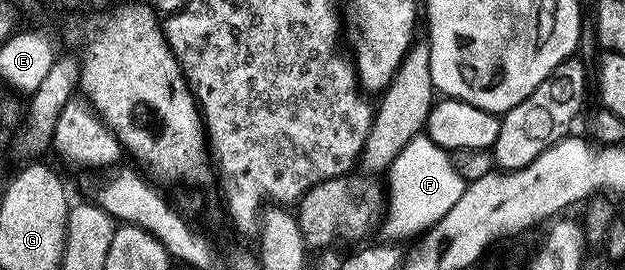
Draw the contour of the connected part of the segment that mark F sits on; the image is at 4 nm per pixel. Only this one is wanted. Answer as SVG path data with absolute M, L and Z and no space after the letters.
M417 136L411 139L406 147L395 158L395 162L388 171L390 186L388 182L388 197L384 202L384 221L381 223L380 230L387 234L387 239L410 238L421 235L430 227L437 224L446 212L460 199L464 192L467 182L460 177L452 168L450 155L445 150L436 145L431 138Z

